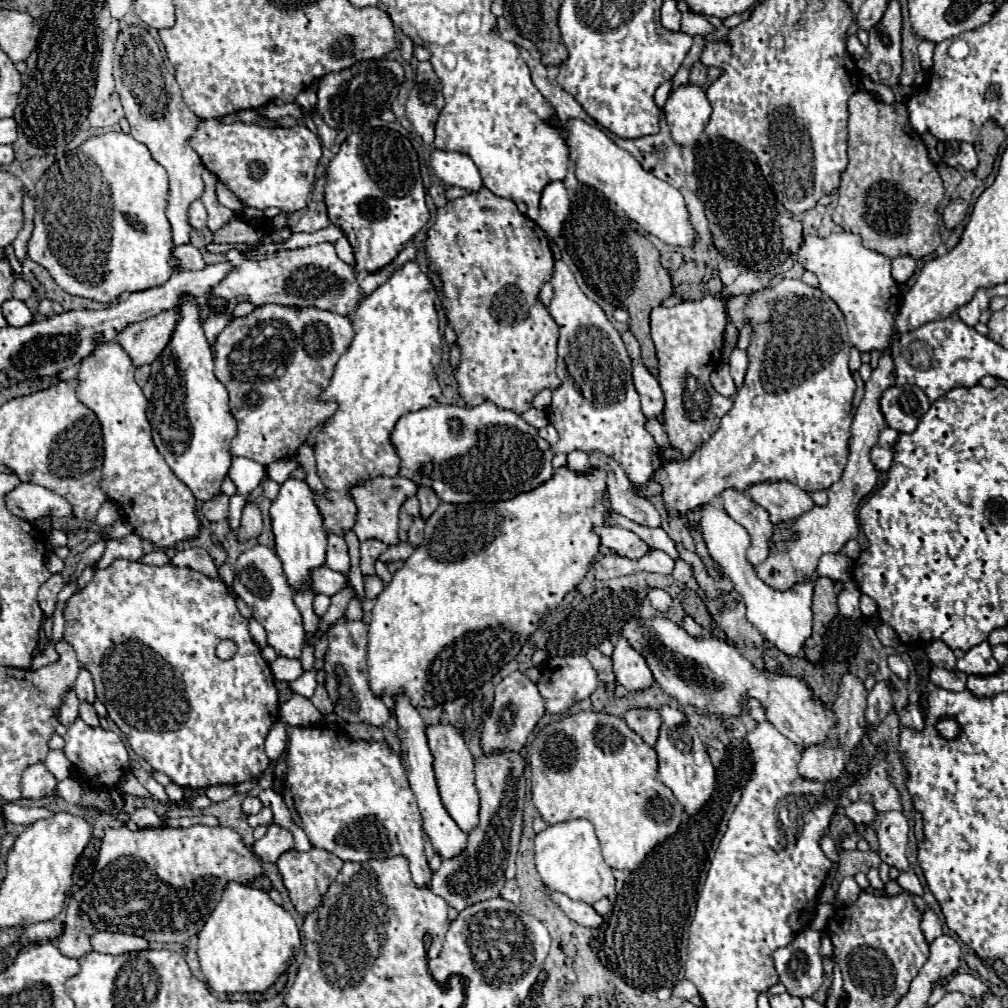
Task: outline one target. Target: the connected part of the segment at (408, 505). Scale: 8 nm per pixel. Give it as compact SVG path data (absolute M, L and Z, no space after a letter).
M410 496L402 508L400 508L400 540L406 542L406 534L408 534L408 528L412 526L414 518L420 516L420 506L418 506L418 498L416 496Z

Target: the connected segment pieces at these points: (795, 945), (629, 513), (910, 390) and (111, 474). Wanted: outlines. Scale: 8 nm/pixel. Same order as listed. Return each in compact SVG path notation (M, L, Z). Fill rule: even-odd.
M804 930L792 944L774 952L776 972L786 992L796 998L810 998L824 980L820 956L820 932Z
M590 452L588 456L592 466L604 468L608 472L608 494L610 494L612 510L636 524L658 528L660 526L658 510L634 490L634 484L628 480L620 464L602 452Z
M890 386L880 398L880 408L890 428L914 432L918 420L928 412L930 400L918 386Z
M100 342L90 356L82 360L78 372L78 398L86 404L100 420L102 434L104 434L104 468L102 468L102 490L114 500L122 516L134 526L134 532L160 548L174 546L180 540L194 538L198 534L198 518L196 518L196 498L192 496L190 488L182 484L172 468L166 464L162 454L152 442L152 428L146 420L146 396L142 394L140 386L134 382L134 366L126 350L118 342Z

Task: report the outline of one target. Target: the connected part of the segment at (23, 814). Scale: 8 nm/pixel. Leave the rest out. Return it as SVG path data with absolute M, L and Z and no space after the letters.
M6 802L2 806L2 810L4 810L4 818L8 822L12 822L12 824L26 824L26 826L52 814L46 808L26 808L26 806L20 806L20 804L14 804L14 802Z

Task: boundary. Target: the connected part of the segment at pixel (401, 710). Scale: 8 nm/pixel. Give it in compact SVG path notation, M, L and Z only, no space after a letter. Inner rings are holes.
M404 692L396 694L396 708L394 708L394 716L398 718L398 736L400 736L400 756L402 756L402 766L406 768L410 786L416 794L418 800L418 808L422 814L422 822L424 822L424 832L426 836L432 840L434 850L442 856L442 858L450 858L450 856L458 856L458 852L462 852L462 848L466 846L466 834L458 828L458 824L454 824L454 820L450 818L450 814L446 812L438 788L436 788L436 780L434 780L434 770L432 770L432 754L426 742L426 724L420 718L418 710L410 704L408 696Z

